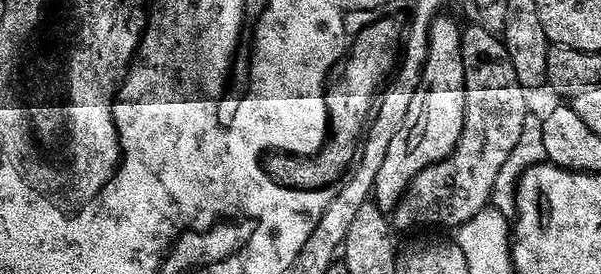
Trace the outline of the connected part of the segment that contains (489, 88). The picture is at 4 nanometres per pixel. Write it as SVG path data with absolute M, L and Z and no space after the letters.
M465 24L461 29L463 70L465 71L465 105L463 106L463 130L455 150L438 164L427 166L411 178L401 202L391 209L391 224L400 230L404 224L438 224L441 228L456 230L490 203L499 168L506 161L522 133L524 119L531 113L527 89L515 74L511 54L507 54L504 39L481 24Z

